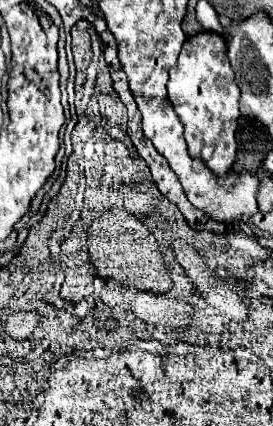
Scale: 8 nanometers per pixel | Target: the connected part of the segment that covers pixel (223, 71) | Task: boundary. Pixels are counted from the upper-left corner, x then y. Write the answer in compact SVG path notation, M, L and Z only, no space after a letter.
M198 32L186 38L178 64L170 70L168 98L184 124L190 156L201 158L212 172L224 176L236 158L240 88L234 82L234 70L226 56L226 42L218 32Z

